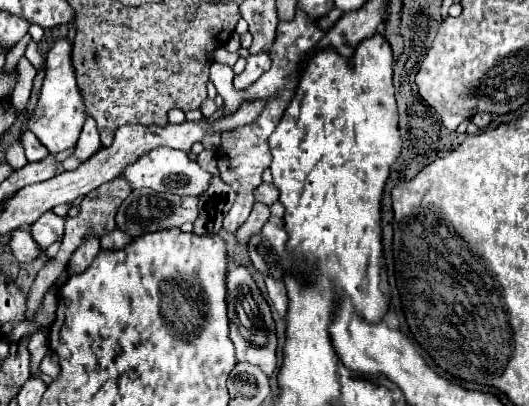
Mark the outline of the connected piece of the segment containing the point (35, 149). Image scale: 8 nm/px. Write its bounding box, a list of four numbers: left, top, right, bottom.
[22,130,48,162]

